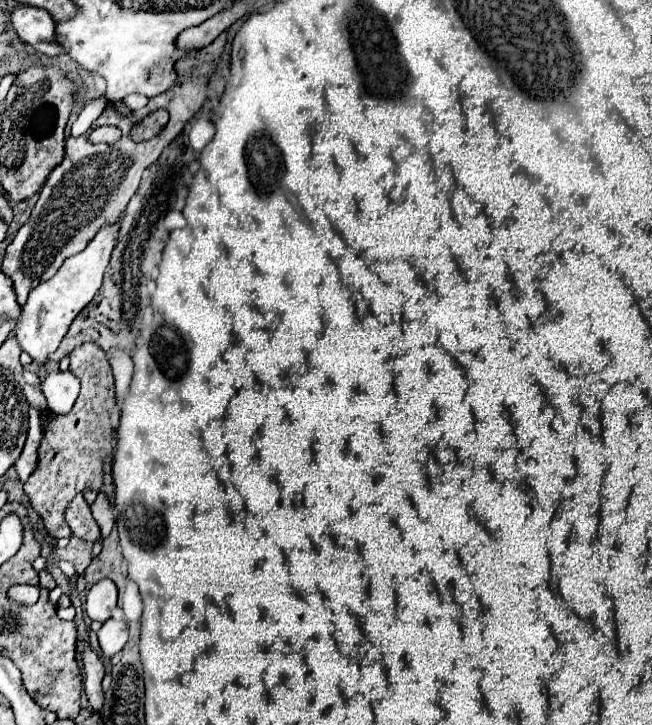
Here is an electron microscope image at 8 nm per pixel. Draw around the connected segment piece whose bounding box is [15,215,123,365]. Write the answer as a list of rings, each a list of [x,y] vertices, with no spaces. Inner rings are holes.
[[[123,215],[115,223],[109,223],[107,227],[101,227],[99,235],[95,235],[95,239],[81,253],[69,257],[61,265],[61,269],[57,271],[55,277],[41,283],[39,287],[35,287],[35,291],[29,293],[27,305],[23,307],[21,319],[19,319],[17,327],[15,327],[15,335],[17,335],[17,341],[19,341],[21,349],[25,353],[29,353],[35,363],[45,365],[49,361],[49,357],[61,345],[69,325],[73,323],[73,319],[81,313],[81,309],[87,303],[91,303],[91,299],[99,291],[99,287],[103,283],[105,269],[107,269],[109,259],[111,259],[111,253],[113,253],[113,249],[117,245],[121,219],[123,219]]]

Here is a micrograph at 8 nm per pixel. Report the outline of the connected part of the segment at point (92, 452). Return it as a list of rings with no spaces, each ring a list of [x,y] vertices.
[[[83,343],[69,355],[71,371],[81,381],[81,393],[69,415],[57,417],[51,415],[45,427],[45,435],[39,447],[39,463],[35,473],[25,483],[25,493],[31,499],[33,509],[41,515],[45,529],[55,537],[71,537],[71,527],[65,521],[65,509],[75,499],[75,495],[87,489],[87,483],[93,483],[93,489],[99,491],[103,485],[103,463],[105,457],[113,453],[113,425],[111,409],[115,407],[115,379],[105,351],[97,343]]]

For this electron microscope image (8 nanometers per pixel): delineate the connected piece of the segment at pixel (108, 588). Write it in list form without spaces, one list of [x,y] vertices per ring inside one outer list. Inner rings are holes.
[[[101,579],[87,593],[87,615],[93,621],[107,621],[117,607],[117,585],[111,579]]]

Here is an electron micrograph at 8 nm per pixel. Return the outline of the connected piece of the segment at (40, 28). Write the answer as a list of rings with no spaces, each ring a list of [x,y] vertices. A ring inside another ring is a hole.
[[[19,5],[11,13],[11,21],[17,35],[35,51],[45,55],[65,55],[63,47],[55,43],[55,21],[51,19],[51,15],[47,15],[47,11]]]

